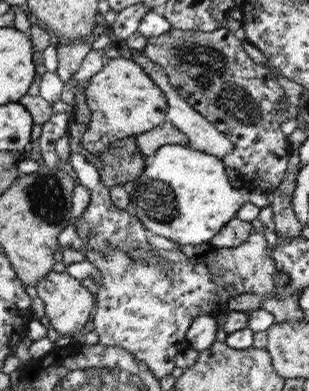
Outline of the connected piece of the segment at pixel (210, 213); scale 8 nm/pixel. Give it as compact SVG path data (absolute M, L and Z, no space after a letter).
M164 144L151 156L144 158L145 165L138 178L124 184L129 196L129 211L142 223L142 226L151 233L164 236L172 242L187 246L188 244L208 243L244 204L256 198L258 206L264 206L266 200L258 200L258 194L250 194L250 190L236 189L230 185L224 163L220 158L187 148L186 144Z

